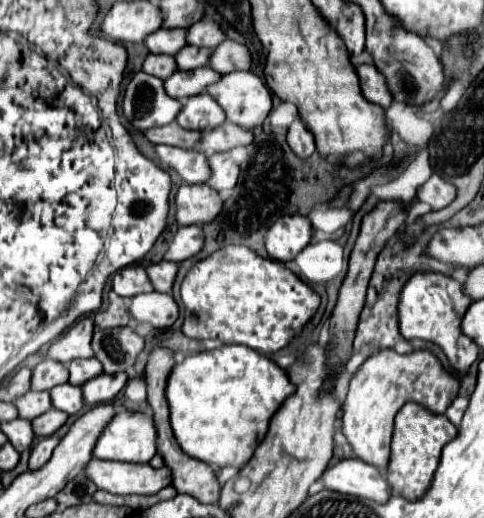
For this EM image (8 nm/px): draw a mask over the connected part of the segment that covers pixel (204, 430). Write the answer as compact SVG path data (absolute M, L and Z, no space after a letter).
M242 344L186 356L168 376L170 426L180 448L206 464L242 468L264 440L272 414L294 392L286 370Z

